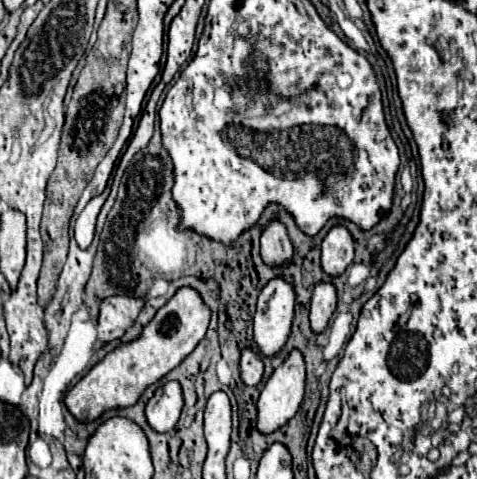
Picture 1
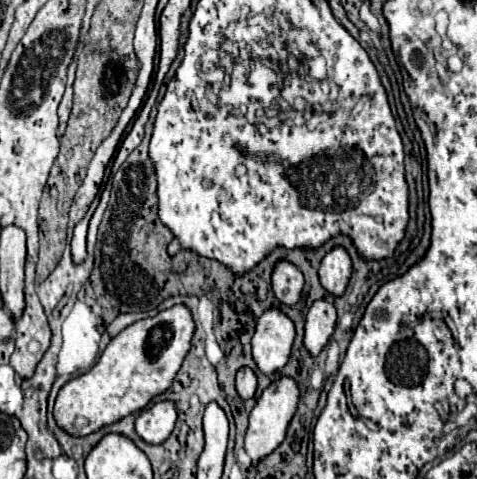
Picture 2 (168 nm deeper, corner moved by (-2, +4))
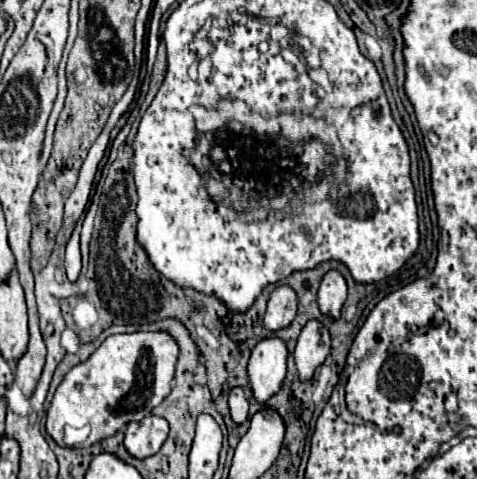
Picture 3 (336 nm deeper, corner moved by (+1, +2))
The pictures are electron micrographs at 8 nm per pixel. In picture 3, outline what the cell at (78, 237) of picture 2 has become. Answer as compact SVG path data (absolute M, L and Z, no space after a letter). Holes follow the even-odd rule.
M80 224L76 226L72 238L68 240L66 244L66 272L68 272L68 280L70 282L76 282L78 280L78 274L80 274L80 244L78 244L78 238L80 238Z

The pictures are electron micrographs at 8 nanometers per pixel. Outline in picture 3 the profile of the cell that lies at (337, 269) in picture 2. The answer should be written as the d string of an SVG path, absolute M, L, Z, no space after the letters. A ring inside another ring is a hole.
M330 270L318 290L318 306L324 316L340 318L342 306L346 302L346 282L338 270Z

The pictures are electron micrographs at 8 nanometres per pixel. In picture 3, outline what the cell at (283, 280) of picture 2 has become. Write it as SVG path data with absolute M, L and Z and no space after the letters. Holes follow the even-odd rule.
M278 286L268 300L264 328L270 332L278 332L290 326L296 316L296 308L298 308L296 292L292 292L290 286Z

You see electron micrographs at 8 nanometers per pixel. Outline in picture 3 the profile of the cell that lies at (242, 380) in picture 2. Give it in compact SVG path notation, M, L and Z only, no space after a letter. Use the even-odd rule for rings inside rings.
M234 388L230 392L228 406L230 406L230 416L232 416L234 424L240 426L242 422L246 422L246 418L248 418L248 400L246 400L242 388Z

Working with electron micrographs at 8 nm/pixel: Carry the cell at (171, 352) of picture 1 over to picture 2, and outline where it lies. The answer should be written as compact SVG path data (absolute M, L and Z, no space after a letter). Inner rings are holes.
M183 304L171 306L153 318L145 318L127 326L109 342L99 362L89 372L69 380L59 390L55 400L57 424L69 434L75 434L75 420L85 418L87 426L79 430L79 436L85 436L105 424L113 424L127 414L145 408L153 396L171 386L183 358L191 348L193 332L195 322L191 318L191 310Z

